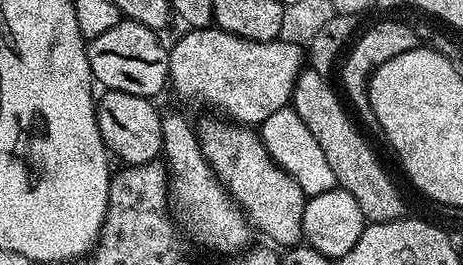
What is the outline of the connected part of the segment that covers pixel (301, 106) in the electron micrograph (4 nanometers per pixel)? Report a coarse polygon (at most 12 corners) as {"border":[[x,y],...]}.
{"border":[[310,67],[292,110],[366,222],[402,218],[396,185]]}

